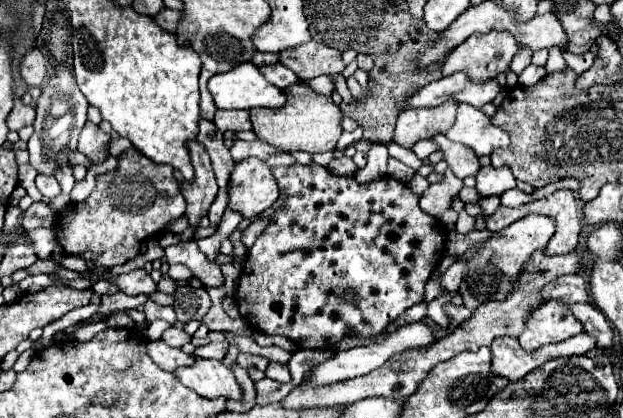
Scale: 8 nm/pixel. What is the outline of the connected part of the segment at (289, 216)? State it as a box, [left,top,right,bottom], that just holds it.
[235,163,447,349]

